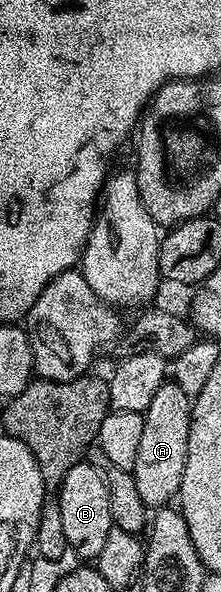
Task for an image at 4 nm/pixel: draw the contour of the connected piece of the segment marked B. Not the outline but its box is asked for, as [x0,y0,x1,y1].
[57,461,114,561]

